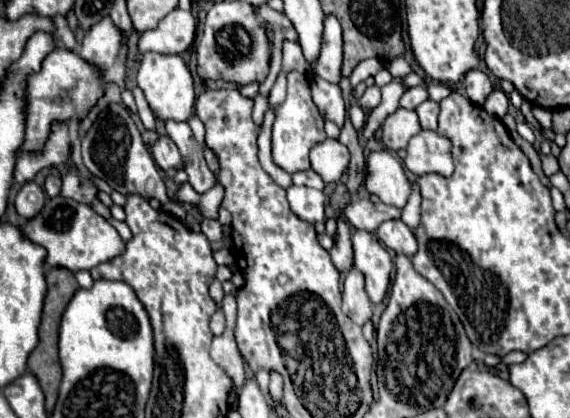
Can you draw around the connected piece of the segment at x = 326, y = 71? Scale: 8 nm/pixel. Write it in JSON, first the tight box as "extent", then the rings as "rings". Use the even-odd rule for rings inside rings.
{"extent":[312,16,342,84],"rings":[[[326,16],[322,52],[312,70],[320,78],[324,78],[332,84],[338,84],[342,78],[340,68],[342,68],[342,28],[340,28],[336,16]]]}

